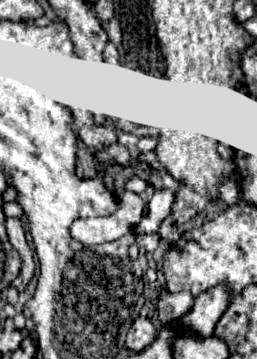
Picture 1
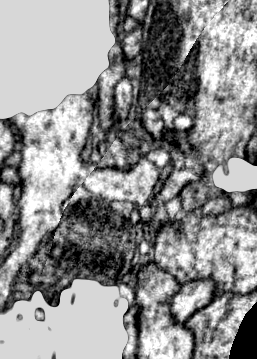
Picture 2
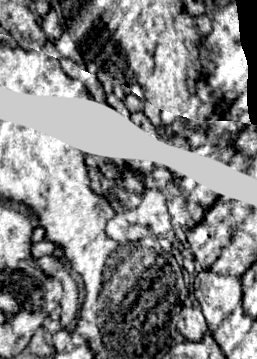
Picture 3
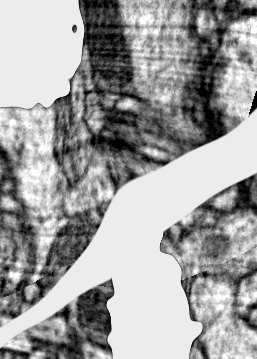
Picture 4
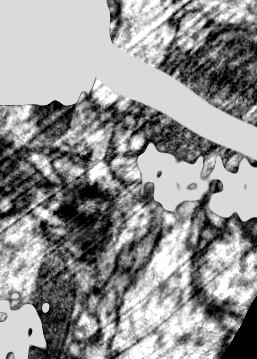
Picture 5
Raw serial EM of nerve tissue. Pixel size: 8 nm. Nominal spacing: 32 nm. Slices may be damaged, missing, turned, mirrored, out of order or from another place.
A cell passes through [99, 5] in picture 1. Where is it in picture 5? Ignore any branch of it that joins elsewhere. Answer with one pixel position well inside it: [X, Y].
[87, 323]

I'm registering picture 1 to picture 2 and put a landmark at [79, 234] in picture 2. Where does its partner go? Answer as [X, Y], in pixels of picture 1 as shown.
[84, 285]

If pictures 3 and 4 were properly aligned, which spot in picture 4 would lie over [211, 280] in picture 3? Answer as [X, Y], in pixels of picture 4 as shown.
[206, 284]

